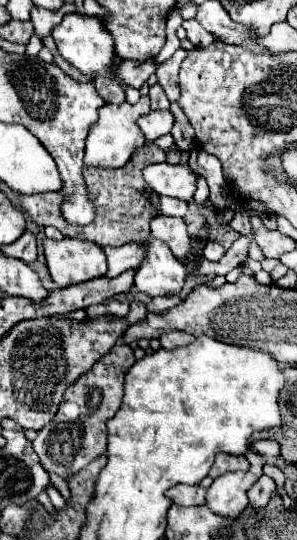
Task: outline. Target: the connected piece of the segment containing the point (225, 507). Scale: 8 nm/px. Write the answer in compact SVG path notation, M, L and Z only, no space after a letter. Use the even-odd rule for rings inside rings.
M252 449L246 453L250 459L250 469L248 471L238 471L238 473L226 473L208 487L206 495L206 507L228 519L236 519L246 507L248 507L248 497L246 491L256 483L256 479L262 475L262 465L264 459L262 455L254 453Z

